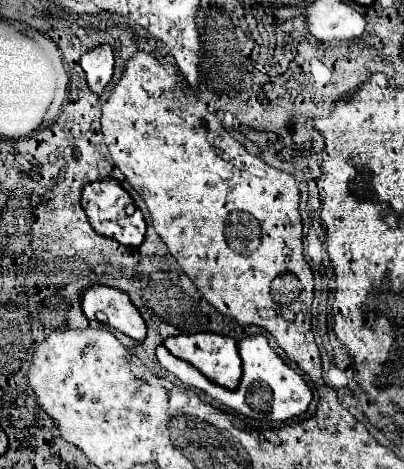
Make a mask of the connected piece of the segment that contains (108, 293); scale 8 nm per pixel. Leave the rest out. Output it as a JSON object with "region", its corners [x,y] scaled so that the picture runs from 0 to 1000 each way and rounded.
{"region":[[[233,608],[208,620],[203,633],[203,663],[208,672],[233,684],[238,667],[252,663],[267,676],[267,693],[302,706],[307,714],[351,727],[361,719],[361,689],[347,663],[327,650],[322,633],[292,616]]]}

